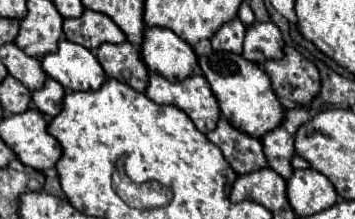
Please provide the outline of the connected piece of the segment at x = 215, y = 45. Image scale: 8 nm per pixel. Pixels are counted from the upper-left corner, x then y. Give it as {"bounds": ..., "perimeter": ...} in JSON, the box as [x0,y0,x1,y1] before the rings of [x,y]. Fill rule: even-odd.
{"bounds":[212,19,244,53],"perimeter":[[[232,19],[230,23],[222,25],[218,33],[212,37],[212,49],[214,51],[228,51],[228,53],[242,53],[244,43],[244,25],[240,19]]]}

